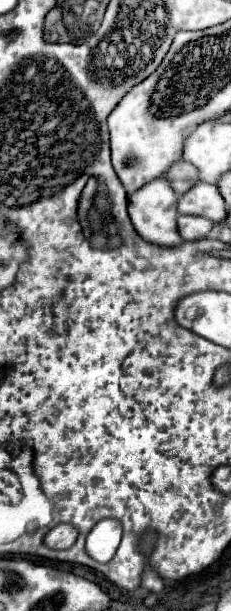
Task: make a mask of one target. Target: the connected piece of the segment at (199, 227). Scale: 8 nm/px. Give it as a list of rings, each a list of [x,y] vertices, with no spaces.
[[[178,216],[178,232],[183,240],[204,238],[214,222],[204,216]]]

